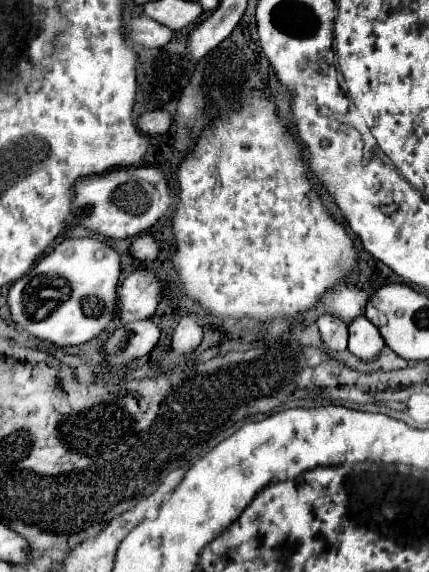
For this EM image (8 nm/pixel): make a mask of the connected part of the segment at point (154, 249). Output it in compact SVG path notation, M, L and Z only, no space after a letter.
M142 234L132 242L130 252L138 260L158 260L162 248L160 248L160 242L152 234Z

